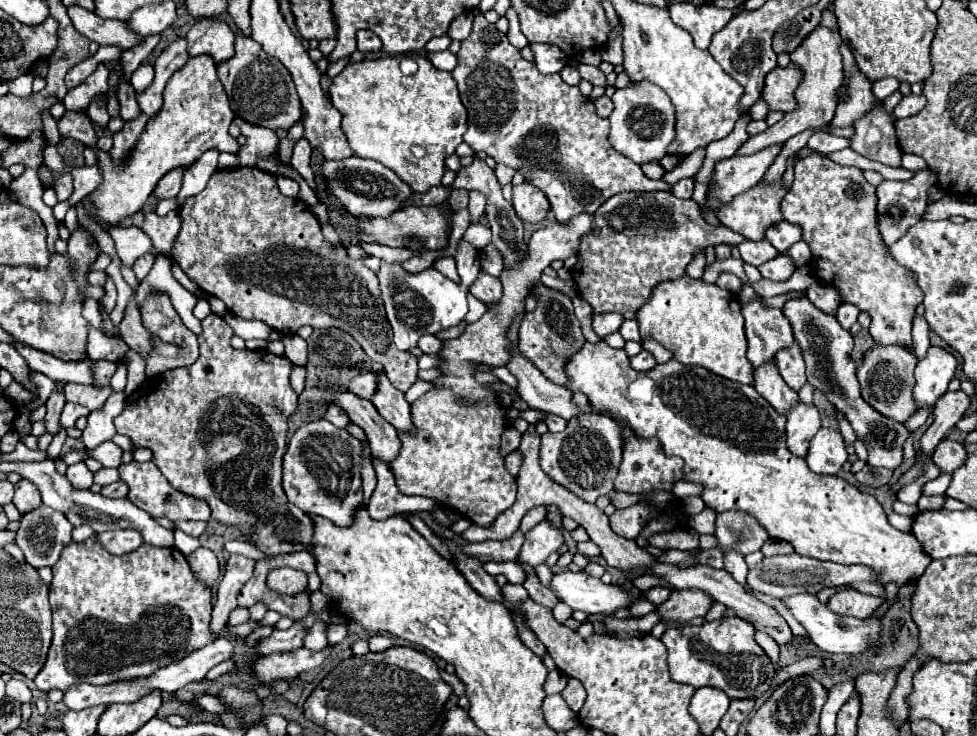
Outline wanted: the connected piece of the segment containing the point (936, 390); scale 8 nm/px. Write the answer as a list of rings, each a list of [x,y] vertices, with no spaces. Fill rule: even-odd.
[[[930,347],[928,355],[918,361],[916,367],[916,387],[914,397],[918,407],[934,405],[938,397],[942,397],[948,389],[948,383],[954,379],[958,361],[952,353],[942,347]]]

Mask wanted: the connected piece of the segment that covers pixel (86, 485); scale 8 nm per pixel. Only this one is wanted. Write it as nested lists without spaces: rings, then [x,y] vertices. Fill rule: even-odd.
[[[84,461],[70,465],[66,471],[66,477],[74,487],[80,487],[80,489],[90,489],[92,485],[92,471],[84,465]]]

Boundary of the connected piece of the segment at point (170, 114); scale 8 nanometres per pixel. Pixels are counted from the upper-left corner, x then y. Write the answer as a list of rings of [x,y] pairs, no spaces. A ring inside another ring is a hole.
[[[208,55],[192,57],[170,77],[164,89],[162,111],[148,121],[136,149],[132,151],[134,155],[128,159],[126,165],[114,167],[108,153],[96,151],[98,165],[104,171],[104,183],[94,193],[84,197],[86,209],[90,211],[90,215],[92,211],[98,211],[102,225],[118,225],[122,217],[142,209],[158,181],[168,171],[192,165],[208,149],[238,153],[240,143],[232,135],[228,135],[232,119],[234,113],[230,109],[228,95],[216,75],[216,61]]]

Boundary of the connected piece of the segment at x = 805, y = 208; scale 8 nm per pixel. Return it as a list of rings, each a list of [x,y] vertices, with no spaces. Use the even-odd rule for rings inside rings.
[[[808,155],[808,157],[800,159],[800,161],[794,165],[794,173],[796,173],[796,175],[794,175],[794,185],[792,185],[792,189],[786,193],[786,197],[782,199],[780,211],[782,211],[782,217],[784,217],[786,221],[796,223],[796,225],[802,229],[802,239],[808,241],[808,245],[810,245],[810,249],[812,249],[810,269],[814,271],[816,279],[818,279],[820,283],[826,283],[826,285],[834,287],[834,289],[840,293],[842,303],[852,303],[852,305],[856,305],[860,311],[866,311],[866,313],[872,317],[870,333],[872,333],[872,337],[876,339],[876,343],[880,343],[880,345],[900,343],[900,345],[910,345],[910,347],[912,347],[912,337],[910,337],[912,319],[914,319],[914,315],[916,315],[916,307],[924,301],[924,293],[922,293],[922,289],[920,289],[918,283],[916,283],[916,275],[914,275],[912,271],[908,271],[908,269],[904,269],[902,265],[896,263],[896,259],[890,255],[888,245],[884,243],[884,239],[882,239],[882,235],[880,235],[880,229],[878,229],[878,211],[876,211],[876,199],[878,199],[878,197],[876,197],[876,187],[870,185],[870,183],[864,179],[864,175],[862,175],[862,171],[860,171],[858,167],[844,167],[844,165],[838,165],[838,163],[834,163],[834,161],[830,161],[830,159],[822,157],[822,155]]]

